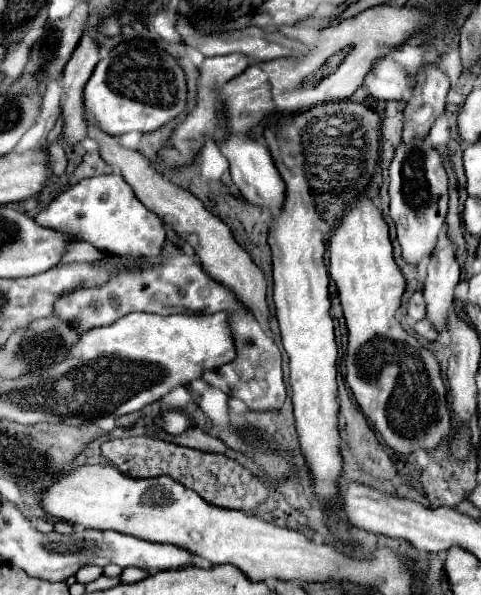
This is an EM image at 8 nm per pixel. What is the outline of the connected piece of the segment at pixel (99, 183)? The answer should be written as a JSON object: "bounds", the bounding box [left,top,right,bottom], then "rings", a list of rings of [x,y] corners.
{"bounds":[35,173,165,257],"rings":[[[119,173],[83,179],[77,185],[61,191],[49,209],[41,211],[35,221],[43,227],[61,231],[77,241],[87,241],[107,255],[157,257],[165,243],[165,229],[161,219],[151,213],[133,195],[133,189]]]}

